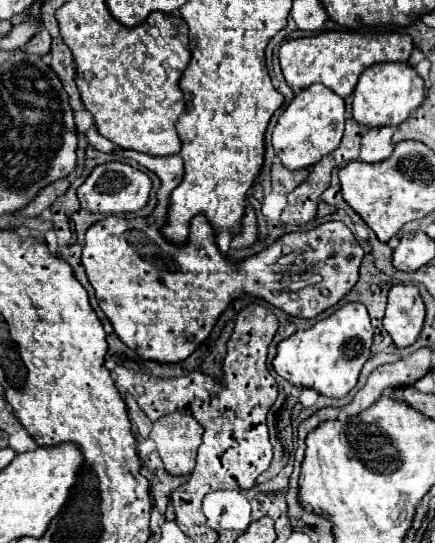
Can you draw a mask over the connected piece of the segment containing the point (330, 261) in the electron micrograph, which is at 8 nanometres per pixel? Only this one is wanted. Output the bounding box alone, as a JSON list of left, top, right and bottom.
[82,155,364,363]

